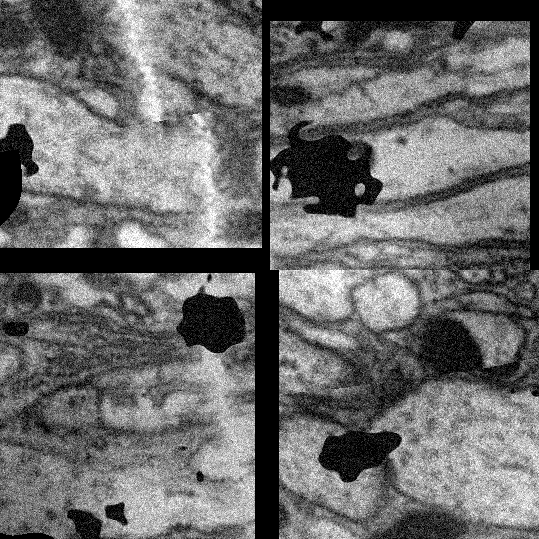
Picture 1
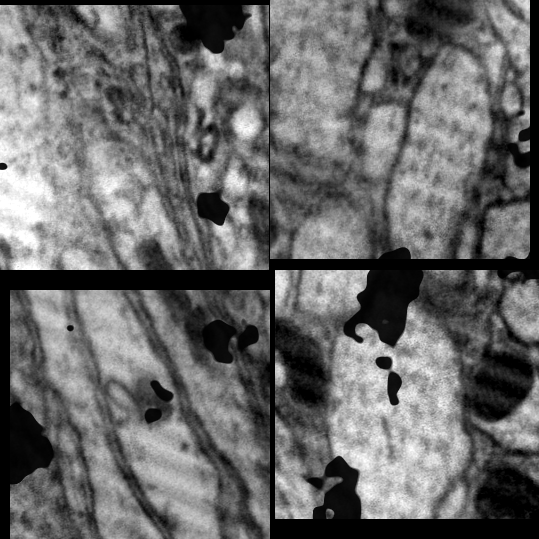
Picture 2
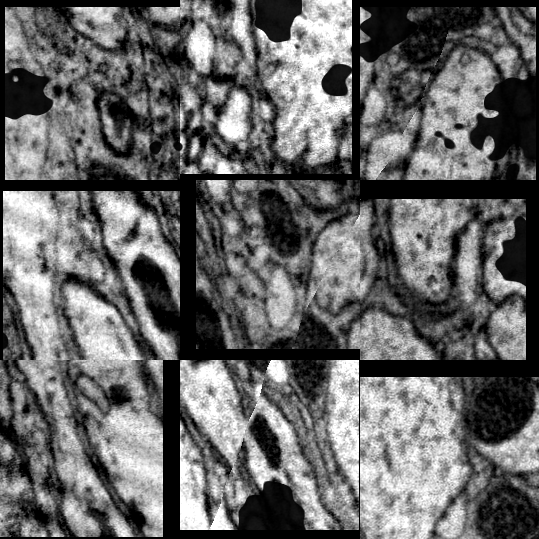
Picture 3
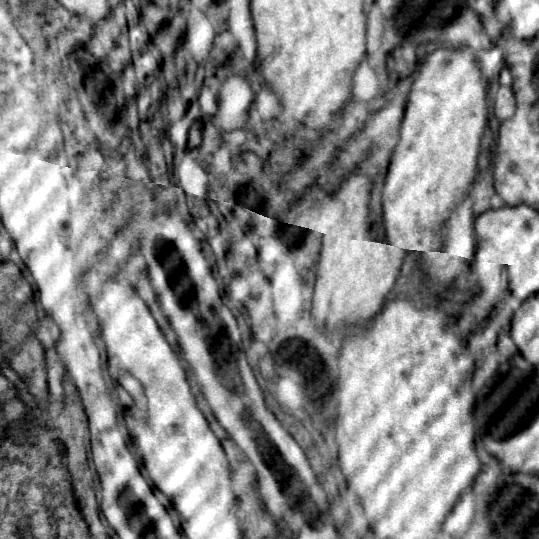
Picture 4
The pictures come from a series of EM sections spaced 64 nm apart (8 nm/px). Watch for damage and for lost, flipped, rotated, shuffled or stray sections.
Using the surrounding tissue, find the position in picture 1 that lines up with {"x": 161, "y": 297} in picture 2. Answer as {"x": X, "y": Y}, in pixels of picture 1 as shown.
{"x": 243, "y": 373}

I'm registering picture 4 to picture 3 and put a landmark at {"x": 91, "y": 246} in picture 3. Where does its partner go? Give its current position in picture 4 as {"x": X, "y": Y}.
{"x": 110, "y": 225}

